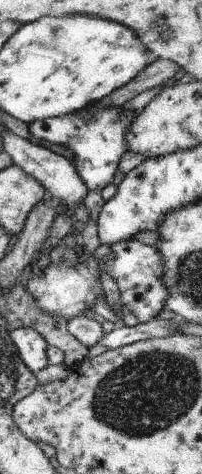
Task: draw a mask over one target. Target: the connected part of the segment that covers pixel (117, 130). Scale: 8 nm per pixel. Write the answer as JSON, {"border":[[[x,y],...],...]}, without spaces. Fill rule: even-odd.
{"border":[[[94,102],[84,109],[79,109],[79,111],[63,117],[49,117],[29,123],[27,130],[30,136],[39,142],[35,145],[41,146],[40,142],[45,141],[51,145],[61,145],[61,147],[69,149],[73,155],[71,163],[78,178],[85,184],[88,191],[97,193],[111,183],[121,155],[127,151],[125,131],[137,113],[134,110],[126,111],[125,107],[126,105],[103,107]]]}

